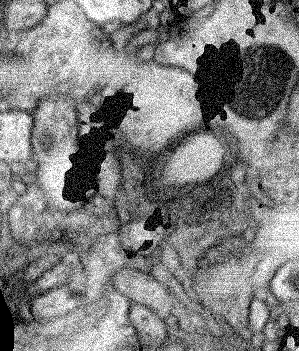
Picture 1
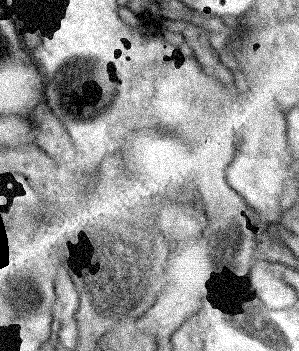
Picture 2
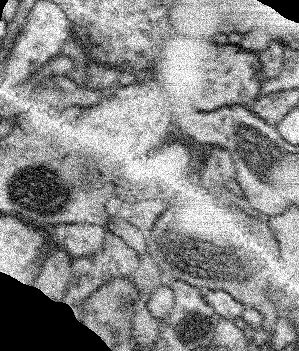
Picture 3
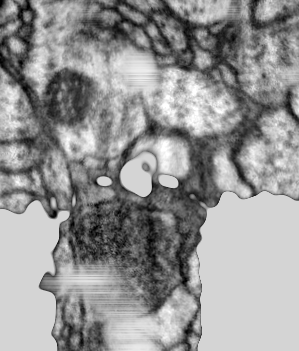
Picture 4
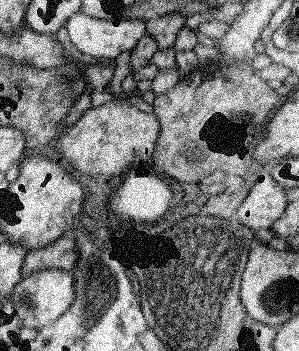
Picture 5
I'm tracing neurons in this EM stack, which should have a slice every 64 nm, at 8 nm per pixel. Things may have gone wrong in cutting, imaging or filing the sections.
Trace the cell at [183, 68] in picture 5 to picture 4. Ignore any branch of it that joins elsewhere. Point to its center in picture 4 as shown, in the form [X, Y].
[110, 18]

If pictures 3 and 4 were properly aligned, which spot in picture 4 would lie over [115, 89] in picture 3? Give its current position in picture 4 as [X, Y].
[204, 74]

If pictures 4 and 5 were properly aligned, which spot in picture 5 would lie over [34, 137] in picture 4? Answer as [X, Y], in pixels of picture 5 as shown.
[283, 153]

